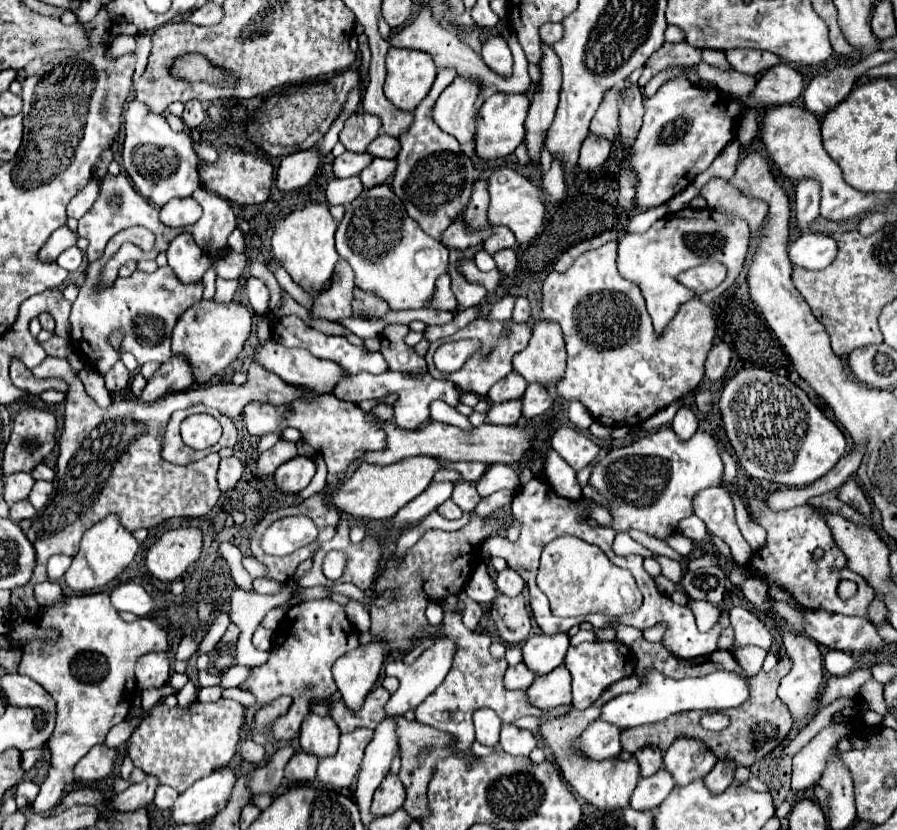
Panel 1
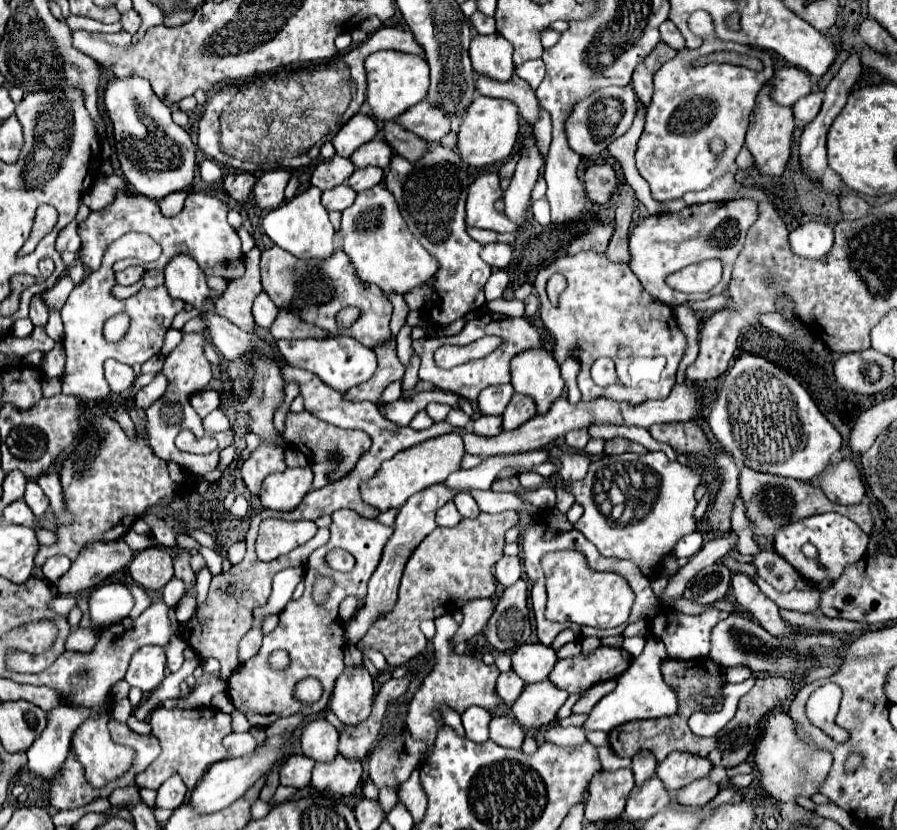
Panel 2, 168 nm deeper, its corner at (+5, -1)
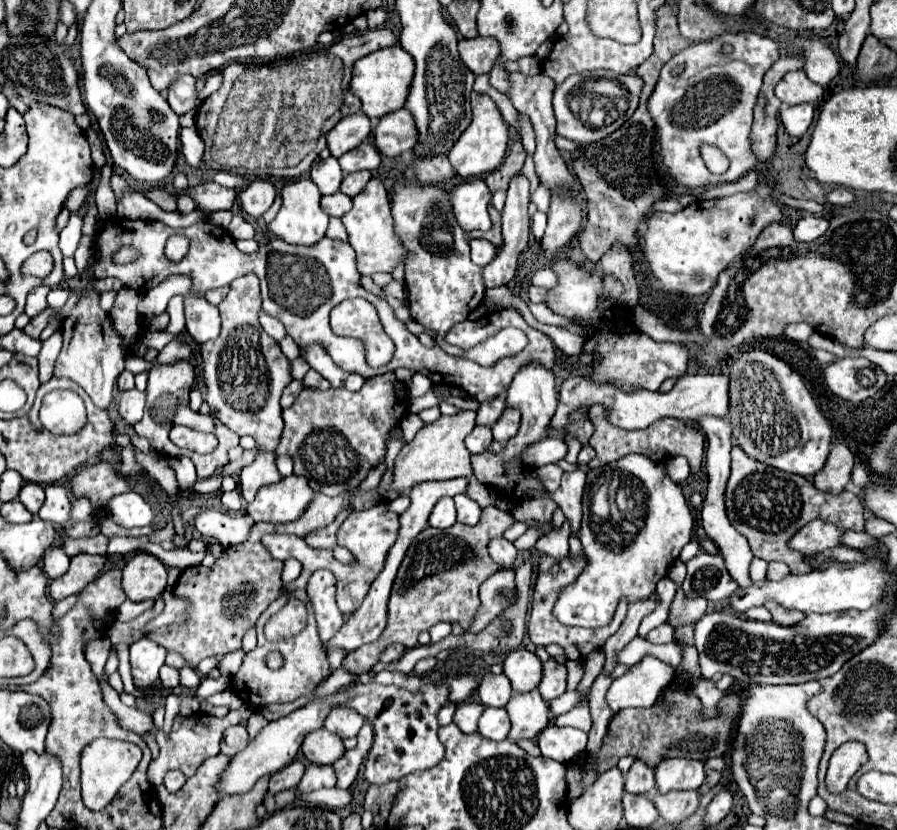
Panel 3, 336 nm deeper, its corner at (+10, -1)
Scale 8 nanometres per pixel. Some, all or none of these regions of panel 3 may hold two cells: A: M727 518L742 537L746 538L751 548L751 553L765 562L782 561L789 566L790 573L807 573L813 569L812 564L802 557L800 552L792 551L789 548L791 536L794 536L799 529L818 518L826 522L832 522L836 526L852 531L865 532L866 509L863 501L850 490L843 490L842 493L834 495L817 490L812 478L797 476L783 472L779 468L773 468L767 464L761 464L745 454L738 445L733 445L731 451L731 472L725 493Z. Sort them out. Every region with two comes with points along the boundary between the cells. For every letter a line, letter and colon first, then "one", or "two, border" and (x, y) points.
A: one

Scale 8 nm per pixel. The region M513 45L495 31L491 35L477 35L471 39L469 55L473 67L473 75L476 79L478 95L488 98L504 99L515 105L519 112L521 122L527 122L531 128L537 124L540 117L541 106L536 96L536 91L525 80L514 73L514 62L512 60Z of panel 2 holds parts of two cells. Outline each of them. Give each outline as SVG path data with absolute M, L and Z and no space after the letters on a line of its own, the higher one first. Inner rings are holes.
M495 31L495 34L491 35L477 35L471 39L469 45L469 55L472 62L474 72L483 77L489 77L489 79L508 82L512 78L514 73L514 62L512 60L513 45L503 38L501 34Z
M473 71L476 79L476 89L478 95L488 96L488 98L504 99L515 105L519 112L521 122L527 122L531 128L537 124L540 117L541 106L536 96L536 91L525 80L513 73L508 82L499 82L489 77L483 77Z

